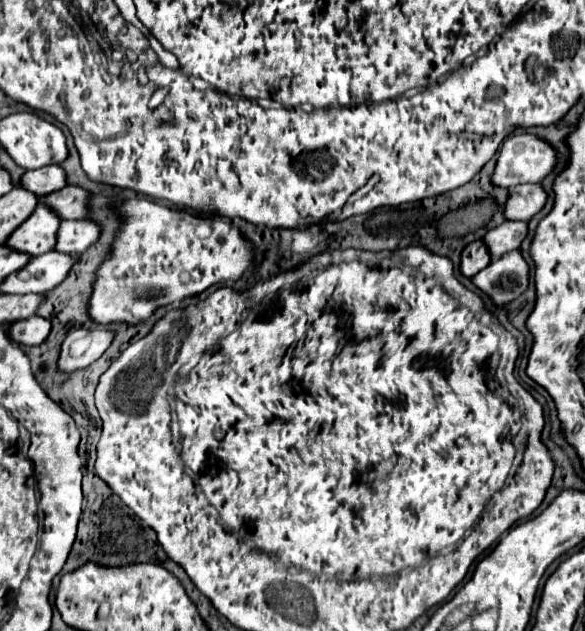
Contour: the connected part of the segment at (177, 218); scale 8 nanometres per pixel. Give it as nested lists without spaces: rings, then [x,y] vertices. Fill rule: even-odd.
[[[149,199],[126,201],[118,207],[118,213],[124,223],[108,261],[98,269],[90,297],[90,315],[98,323],[144,321],[158,305],[202,293],[222,279],[236,281],[252,263],[252,245],[226,219],[196,217]]]

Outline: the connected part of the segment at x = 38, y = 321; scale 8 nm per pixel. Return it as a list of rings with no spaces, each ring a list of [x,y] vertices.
[[[34,315],[34,317],[12,323],[10,339],[20,345],[30,345],[30,347],[42,345],[48,339],[50,329],[52,329],[52,323],[48,323],[48,319]]]

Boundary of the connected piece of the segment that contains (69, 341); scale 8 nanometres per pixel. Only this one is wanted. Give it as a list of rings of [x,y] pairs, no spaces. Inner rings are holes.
[[[104,329],[72,331],[72,335],[68,335],[62,343],[62,353],[58,361],[60,369],[70,373],[88,367],[106,351],[106,347],[110,347],[112,339],[114,339],[114,331],[104,331]]]

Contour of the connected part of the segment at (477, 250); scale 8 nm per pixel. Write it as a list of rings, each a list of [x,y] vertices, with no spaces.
[[[474,241],[474,243],[470,243],[470,245],[462,251],[460,271],[462,271],[466,277],[474,277],[478,271],[482,271],[484,267],[488,267],[488,263],[490,263],[488,249],[484,247],[482,241]]]

